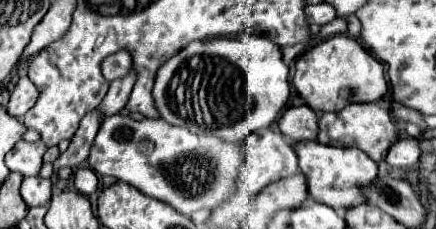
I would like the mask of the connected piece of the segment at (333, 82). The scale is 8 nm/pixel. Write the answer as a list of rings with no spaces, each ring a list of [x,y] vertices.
[[[335,35],[307,49],[295,63],[293,87],[313,111],[339,111],[349,103],[371,103],[387,93],[385,69],[349,35]]]

